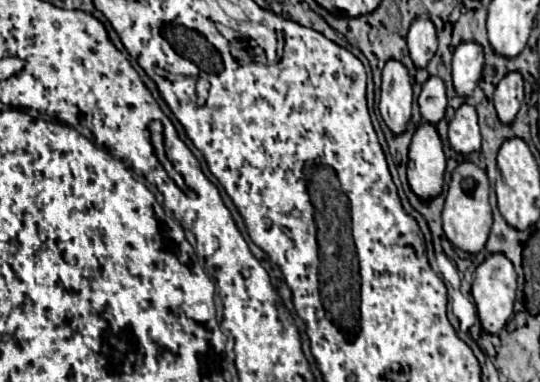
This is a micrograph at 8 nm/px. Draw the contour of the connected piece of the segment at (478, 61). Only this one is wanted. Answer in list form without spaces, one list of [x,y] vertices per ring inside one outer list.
[[[475,41],[459,43],[453,51],[453,83],[459,95],[469,97],[481,79],[483,47]]]

